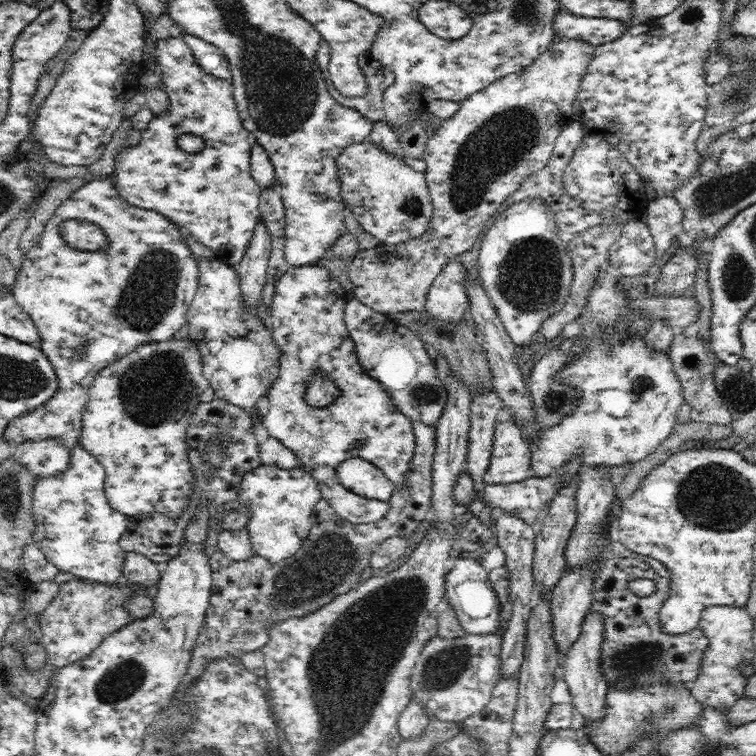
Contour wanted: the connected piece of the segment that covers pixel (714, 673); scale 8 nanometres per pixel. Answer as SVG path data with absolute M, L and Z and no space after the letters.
M710 606L701 612L698 627L703 630L709 644L702 656L700 675L690 686L691 695L703 707L729 709L737 700L744 697L746 684L755 674L754 619L745 607Z

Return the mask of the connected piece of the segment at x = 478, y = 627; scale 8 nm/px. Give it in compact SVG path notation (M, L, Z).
M458 558L456 566L445 577L445 596L456 611L458 620L467 634L485 635L496 632L500 623L499 599L489 579L489 574L474 558Z

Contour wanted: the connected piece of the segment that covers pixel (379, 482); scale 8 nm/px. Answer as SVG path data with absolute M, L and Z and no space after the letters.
M360 457L349 458L336 467L338 482L349 491L366 499L387 501L394 483L375 464Z

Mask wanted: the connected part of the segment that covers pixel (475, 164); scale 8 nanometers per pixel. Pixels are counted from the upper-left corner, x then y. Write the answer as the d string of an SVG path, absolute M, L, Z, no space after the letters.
M558 36L552 40L549 50L546 50L538 59L533 61L527 68L524 68L520 72L514 72L513 74L504 76L502 79L496 80L493 84L490 84L487 88L474 92L468 98L461 100L459 103L459 110L448 120L441 121L440 127L438 127L428 139L427 145L423 152L423 159L427 164L425 170L425 180L427 188L433 206L432 220L430 225L426 228L426 232L418 238L412 238L405 242L398 242L398 244L386 244L381 243L374 248L368 250L359 250L351 263L349 264L349 279L353 284L352 291L355 297L363 302L368 308L375 310L376 312L384 313L385 315L394 314L396 312L404 312L406 310L424 310L426 304L426 295L429 291L430 285L434 282L434 279L438 276L438 273L442 270L442 267L452 258L457 258L462 252L470 250L474 243L477 242L482 228L486 226L486 220L490 216L495 216L506 203L514 192L518 191L518 188L527 180L526 178L534 176L535 172L538 172L541 168L546 166L546 163L550 160L553 153L553 146L556 139L560 136L560 133L564 131L574 121L574 103L577 100L578 90L580 90L580 84L582 84L582 78L586 76L586 70L588 70L588 64L592 62L594 58L594 48L592 48L589 42L585 40L576 40L575 38L560 39Z

